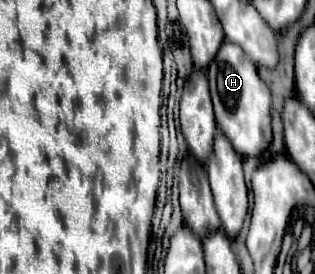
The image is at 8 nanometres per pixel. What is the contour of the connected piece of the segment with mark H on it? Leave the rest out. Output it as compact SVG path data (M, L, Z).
M228 40L222 42L216 58L208 66L208 80L210 80L210 92L214 102L214 114L218 128L226 134L226 138L232 142L234 150L238 150L240 156L256 156L270 144L270 90L260 80L258 70L250 58L246 58L246 52Z

